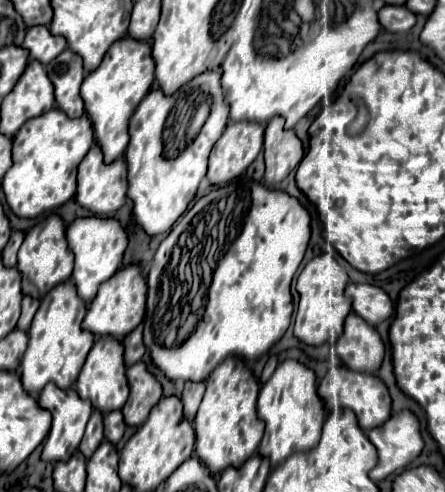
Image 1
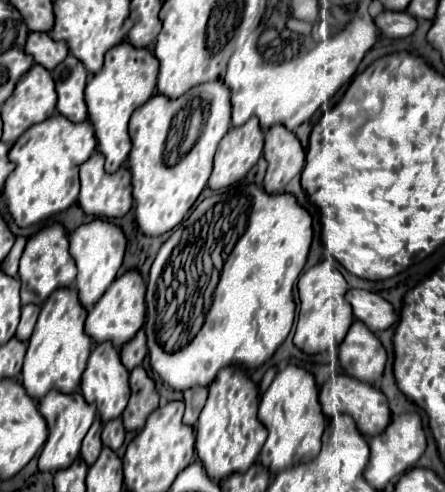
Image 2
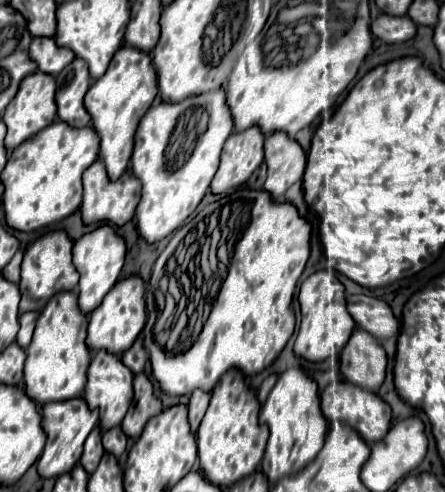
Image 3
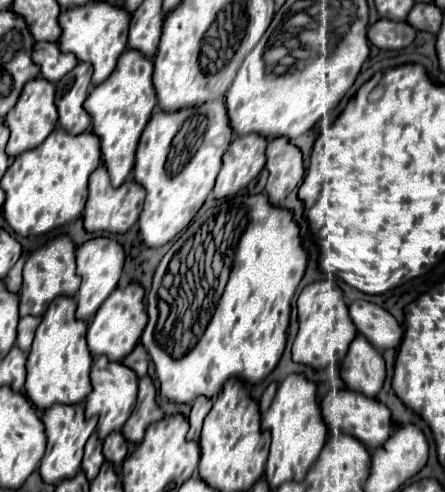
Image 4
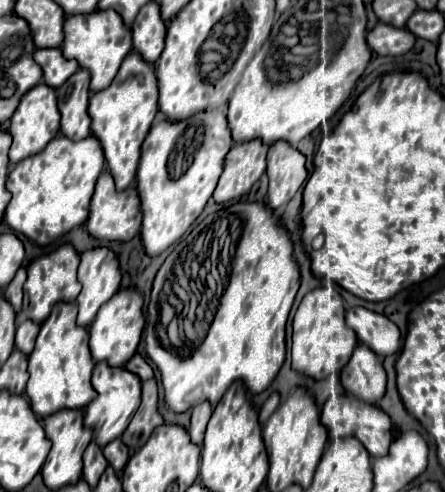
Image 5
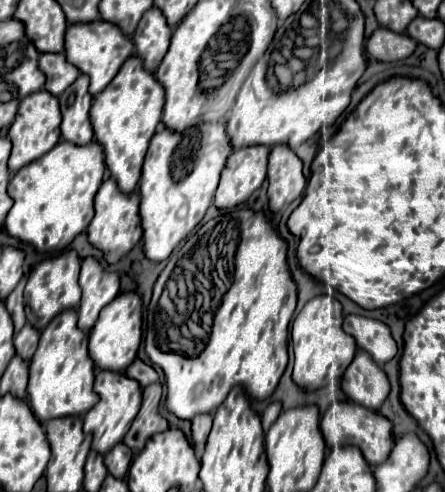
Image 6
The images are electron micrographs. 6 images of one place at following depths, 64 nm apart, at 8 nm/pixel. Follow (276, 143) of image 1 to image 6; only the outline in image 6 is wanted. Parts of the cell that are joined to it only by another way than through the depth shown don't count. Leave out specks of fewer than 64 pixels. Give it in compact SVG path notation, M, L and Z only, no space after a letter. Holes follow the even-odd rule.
M286 146L272 148L268 158L268 204L270 212L278 212L296 198L302 196L306 178L302 172L302 160Z

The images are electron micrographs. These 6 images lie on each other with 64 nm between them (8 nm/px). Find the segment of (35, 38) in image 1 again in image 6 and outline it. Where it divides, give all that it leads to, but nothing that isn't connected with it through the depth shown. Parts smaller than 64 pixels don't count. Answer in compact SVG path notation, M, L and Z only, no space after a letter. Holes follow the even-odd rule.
M42 54L40 70L46 74L46 90L52 96L60 96L78 76L80 70L66 62L64 54Z

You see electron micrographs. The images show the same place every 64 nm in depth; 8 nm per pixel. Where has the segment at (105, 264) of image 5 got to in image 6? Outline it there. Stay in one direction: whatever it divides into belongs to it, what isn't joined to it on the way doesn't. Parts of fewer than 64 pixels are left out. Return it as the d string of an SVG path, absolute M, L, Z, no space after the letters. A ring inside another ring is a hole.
M96 258L82 260L80 272L82 302L78 308L78 328L90 332L98 320L98 314L108 306L120 292L118 274L110 274Z

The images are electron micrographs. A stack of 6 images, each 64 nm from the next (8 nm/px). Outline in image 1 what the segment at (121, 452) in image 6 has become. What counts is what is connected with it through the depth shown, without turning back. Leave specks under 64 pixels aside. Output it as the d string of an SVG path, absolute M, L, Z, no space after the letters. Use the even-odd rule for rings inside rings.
M110 412L104 416L104 438L110 444L116 446L120 442L120 438L124 436L124 430L126 430L126 424L124 424L120 412Z

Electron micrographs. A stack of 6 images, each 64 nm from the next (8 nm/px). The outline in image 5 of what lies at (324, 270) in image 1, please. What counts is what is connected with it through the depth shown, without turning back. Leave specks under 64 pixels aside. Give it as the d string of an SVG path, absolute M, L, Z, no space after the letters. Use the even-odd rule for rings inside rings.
M324 286L308 292L298 306L292 330L292 368L314 380L324 380L330 374L340 372L358 344L356 334L346 326L344 302L336 286Z

